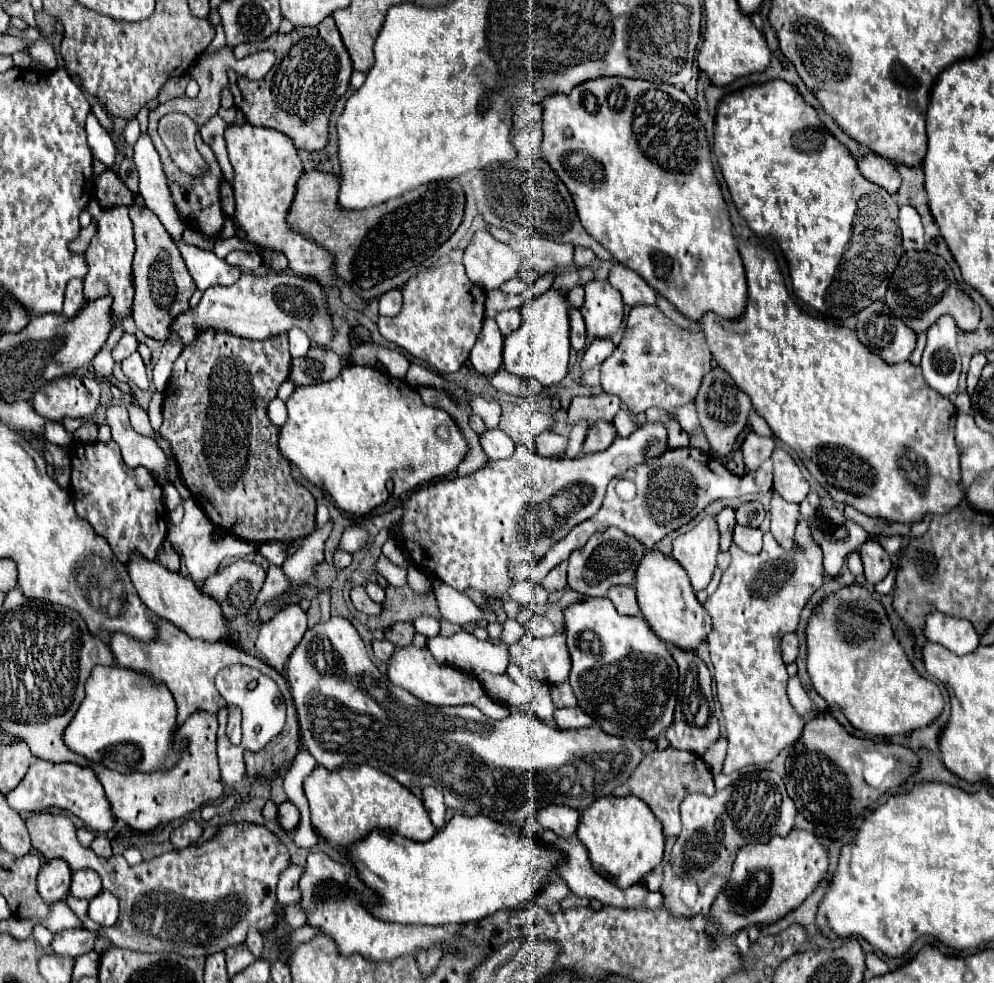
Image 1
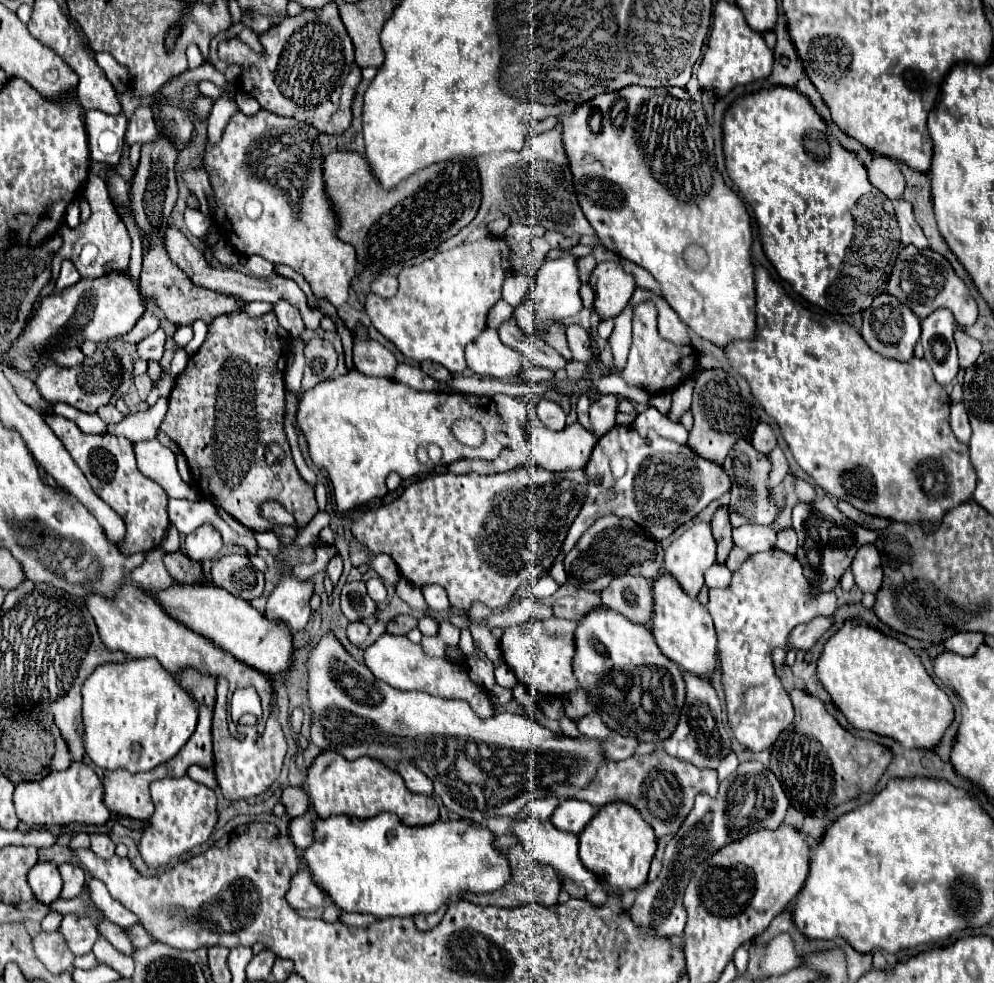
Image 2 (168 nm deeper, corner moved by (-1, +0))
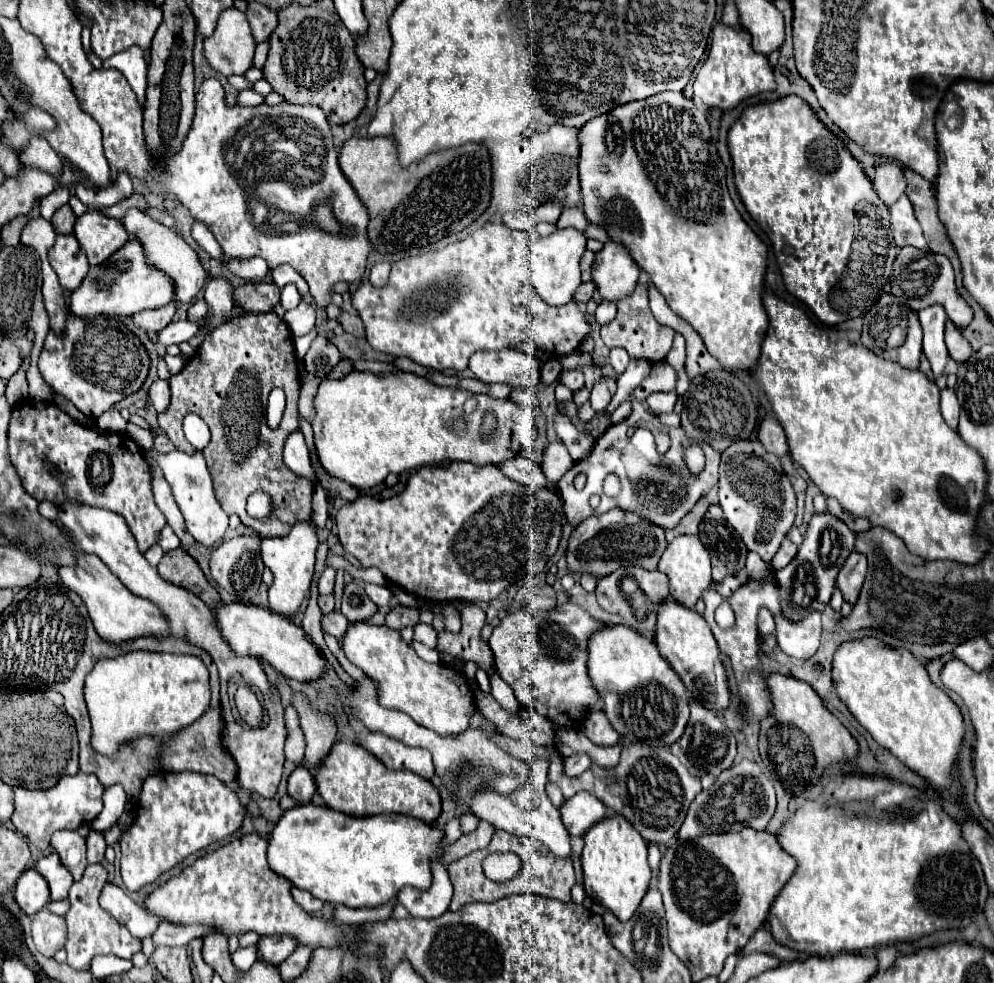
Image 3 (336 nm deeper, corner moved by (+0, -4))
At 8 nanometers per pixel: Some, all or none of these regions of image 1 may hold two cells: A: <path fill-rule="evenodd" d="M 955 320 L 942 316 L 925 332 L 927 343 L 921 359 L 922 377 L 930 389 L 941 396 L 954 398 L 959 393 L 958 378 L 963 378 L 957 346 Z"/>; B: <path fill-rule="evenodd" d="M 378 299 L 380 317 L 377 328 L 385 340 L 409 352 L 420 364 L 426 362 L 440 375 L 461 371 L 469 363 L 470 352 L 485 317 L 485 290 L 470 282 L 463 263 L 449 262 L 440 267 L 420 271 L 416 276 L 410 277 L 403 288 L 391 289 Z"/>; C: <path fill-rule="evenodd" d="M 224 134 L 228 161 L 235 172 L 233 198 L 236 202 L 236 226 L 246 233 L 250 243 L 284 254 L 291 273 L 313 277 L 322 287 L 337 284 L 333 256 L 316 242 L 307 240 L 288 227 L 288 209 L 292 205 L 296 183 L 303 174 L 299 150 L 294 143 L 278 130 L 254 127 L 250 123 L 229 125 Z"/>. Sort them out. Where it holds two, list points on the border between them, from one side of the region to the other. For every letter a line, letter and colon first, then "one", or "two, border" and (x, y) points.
A: one
B: two, border (401, 289), (401, 310), (393, 316), (380, 315)
C: one

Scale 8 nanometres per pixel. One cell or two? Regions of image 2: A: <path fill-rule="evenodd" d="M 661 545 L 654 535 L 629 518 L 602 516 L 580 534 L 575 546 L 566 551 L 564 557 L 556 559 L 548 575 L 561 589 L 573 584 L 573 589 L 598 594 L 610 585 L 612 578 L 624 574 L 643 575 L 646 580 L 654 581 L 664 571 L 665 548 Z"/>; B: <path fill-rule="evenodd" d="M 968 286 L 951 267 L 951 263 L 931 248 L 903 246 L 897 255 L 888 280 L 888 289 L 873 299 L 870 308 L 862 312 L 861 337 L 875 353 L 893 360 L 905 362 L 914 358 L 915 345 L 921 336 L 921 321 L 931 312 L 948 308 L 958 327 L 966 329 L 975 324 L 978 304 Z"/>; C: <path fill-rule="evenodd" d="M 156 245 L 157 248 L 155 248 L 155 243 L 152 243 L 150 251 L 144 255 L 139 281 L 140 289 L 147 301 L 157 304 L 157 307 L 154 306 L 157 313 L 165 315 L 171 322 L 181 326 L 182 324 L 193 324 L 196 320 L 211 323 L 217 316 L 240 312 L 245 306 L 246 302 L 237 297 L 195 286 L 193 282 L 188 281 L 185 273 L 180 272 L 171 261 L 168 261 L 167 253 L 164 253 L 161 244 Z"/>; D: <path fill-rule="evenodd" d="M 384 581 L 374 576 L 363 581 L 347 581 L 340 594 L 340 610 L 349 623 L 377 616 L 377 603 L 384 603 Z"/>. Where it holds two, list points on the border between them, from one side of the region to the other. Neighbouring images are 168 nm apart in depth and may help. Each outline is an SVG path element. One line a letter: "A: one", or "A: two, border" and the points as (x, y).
A: two, border (561, 558), (564, 572), (567, 585)
B: two, border (886, 290), (896, 296), (920, 319)
C: one
D: two, border (366, 581), (365, 589), (376, 604)

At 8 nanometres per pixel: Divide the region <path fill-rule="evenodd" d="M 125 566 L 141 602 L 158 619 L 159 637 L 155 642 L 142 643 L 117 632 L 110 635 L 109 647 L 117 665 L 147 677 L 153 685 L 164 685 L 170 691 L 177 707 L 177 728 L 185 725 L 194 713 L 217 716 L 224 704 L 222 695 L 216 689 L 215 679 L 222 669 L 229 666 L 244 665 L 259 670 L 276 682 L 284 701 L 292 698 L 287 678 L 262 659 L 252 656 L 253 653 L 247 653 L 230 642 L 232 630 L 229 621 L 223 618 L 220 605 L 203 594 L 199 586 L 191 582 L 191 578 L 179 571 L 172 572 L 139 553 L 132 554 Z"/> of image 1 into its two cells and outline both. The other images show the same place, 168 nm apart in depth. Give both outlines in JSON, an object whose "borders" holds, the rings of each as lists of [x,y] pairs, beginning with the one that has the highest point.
{"borders":[[[[139,553],[132,554],[125,566],[141,602],[146,604],[154,618],[166,619],[191,638],[230,641],[232,630],[229,621],[223,618],[220,605],[210,596],[203,594],[199,586],[191,582],[191,578],[180,574],[179,571],[172,572],[157,561],[148,560]]],[[[166,619],[158,620],[159,637],[152,643],[142,643],[139,640],[130,638],[126,634],[117,632],[109,637],[109,647],[115,658],[115,663],[123,669],[133,670],[139,676],[147,677],[153,685],[164,685],[174,697],[177,707],[176,727],[181,728],[194,713],[209,713],[217,716],[222,709],[222,695],[215,685],[217,674],[225,668],[233,665],[244,665],[259,670],[261,674],[272,678],[278,689],[281,690],[284,701],[288,702],[291,696],[288,681],[281,673],[278,673],[272,666],[268,666],[262,659],[252,656],[239,649],[230,641],[207,641],[191,638],[182,632],[174,624]]]]}

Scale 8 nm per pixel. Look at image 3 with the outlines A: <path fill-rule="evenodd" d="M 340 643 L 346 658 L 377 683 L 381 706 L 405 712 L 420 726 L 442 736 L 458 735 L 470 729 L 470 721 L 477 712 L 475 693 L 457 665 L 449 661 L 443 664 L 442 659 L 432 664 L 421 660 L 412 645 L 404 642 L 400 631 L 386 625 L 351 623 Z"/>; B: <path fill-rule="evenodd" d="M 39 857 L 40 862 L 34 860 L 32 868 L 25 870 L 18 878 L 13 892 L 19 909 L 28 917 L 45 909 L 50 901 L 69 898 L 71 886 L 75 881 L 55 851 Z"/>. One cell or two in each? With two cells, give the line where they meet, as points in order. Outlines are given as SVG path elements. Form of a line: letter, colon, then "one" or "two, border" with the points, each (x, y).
A: one
B: two, border (32, 868), (45, 879), (49, 889), (50, 900)

